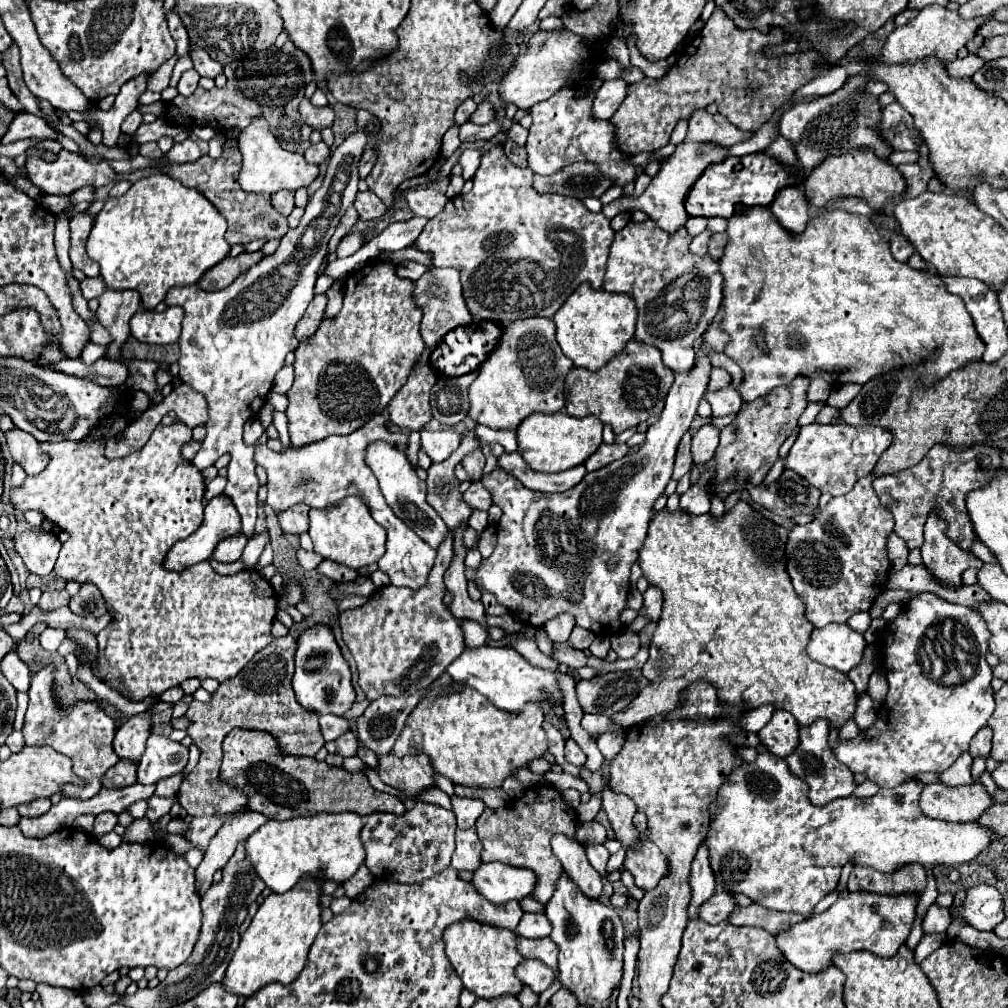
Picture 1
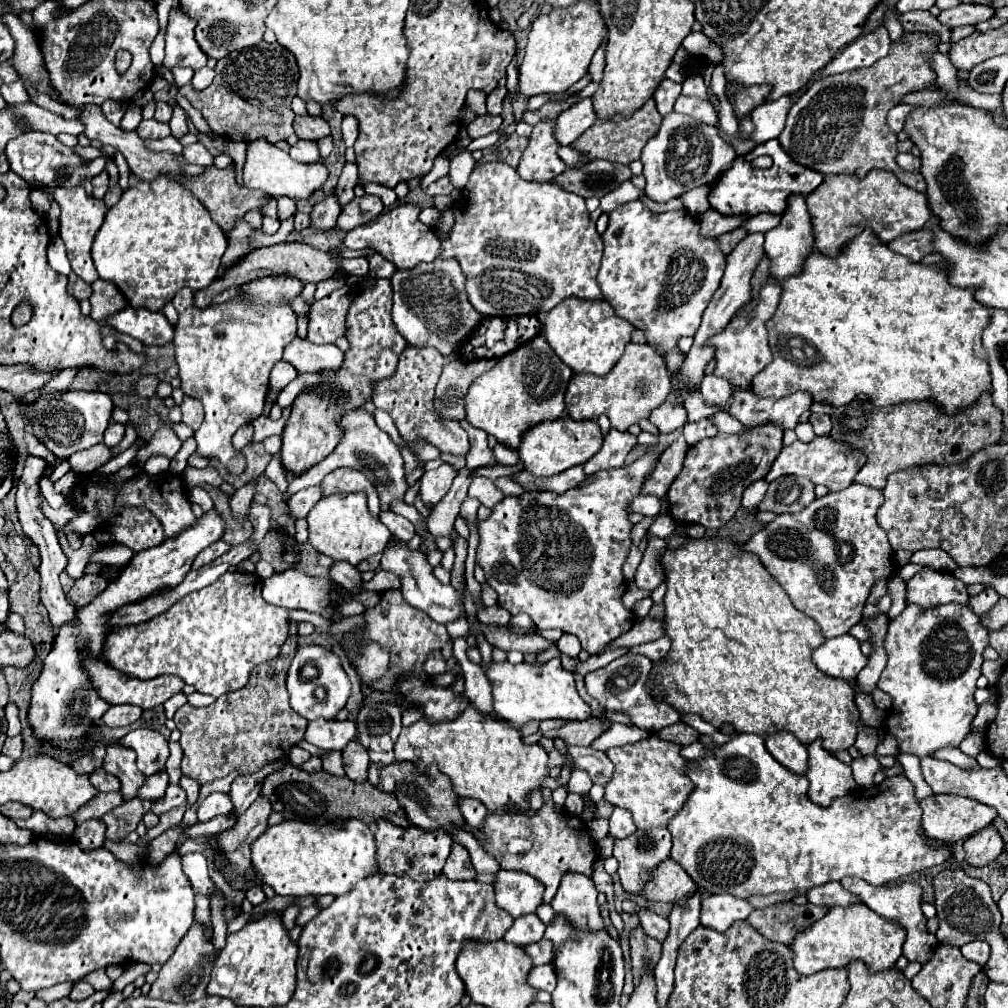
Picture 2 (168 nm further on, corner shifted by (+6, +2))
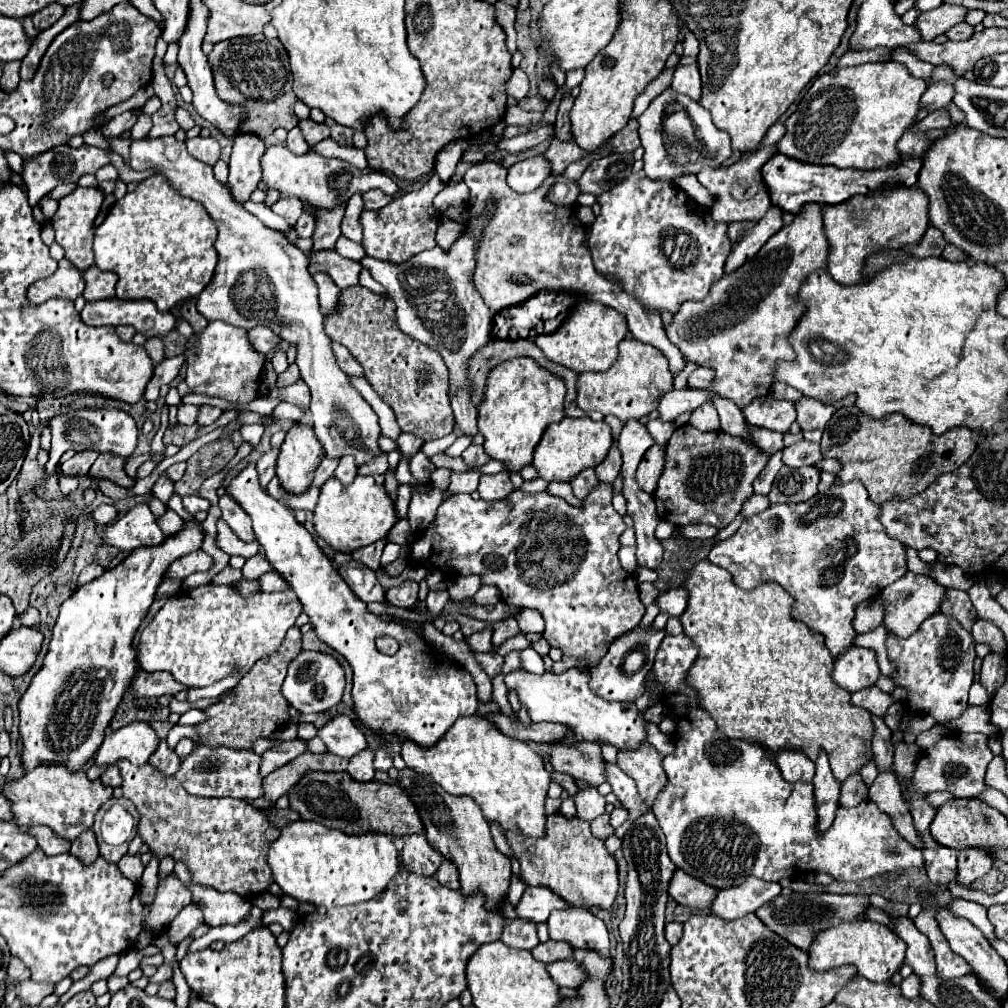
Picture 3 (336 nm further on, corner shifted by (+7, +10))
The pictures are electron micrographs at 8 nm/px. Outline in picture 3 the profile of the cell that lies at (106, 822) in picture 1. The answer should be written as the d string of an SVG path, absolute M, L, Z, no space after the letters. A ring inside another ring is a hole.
M87 831L83 837L79 835L79 837L73 841L69 853L75 855L77 859L81 859L81 863L91 865L91 861L99 857L99 847L97 847L97 841L95 841L95 833L93 833L93 831Z

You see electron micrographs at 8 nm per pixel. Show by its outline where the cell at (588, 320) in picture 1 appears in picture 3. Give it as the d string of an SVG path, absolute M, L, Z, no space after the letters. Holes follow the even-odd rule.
M581 301L575 305L573 313L567 321L549 335L539 335L535 345L545 353L545 357L553 363L559 363L575 373L583 371L607 371L617 361L617 345L627 335L625 315L617 313L611 307L597 305L593 301Z

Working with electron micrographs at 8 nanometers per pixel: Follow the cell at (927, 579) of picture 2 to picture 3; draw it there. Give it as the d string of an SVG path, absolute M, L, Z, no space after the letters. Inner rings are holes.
M909 571L907 575L903 575L903 577L897 579L893 585L889 585L889 587L885 587L885 589L881 591L879 597L881 597L881 603L883 603L883 607L885 607L885 617L883 617L883 623L881 623L881 625L883 625L889 633L905 639L905 637L913 635L913 633L919 629L919 625L937 611L943 595L945 595L945 587L943 587L943 585L935 583L935 581L929 579L929 577L915 575L915 573Z

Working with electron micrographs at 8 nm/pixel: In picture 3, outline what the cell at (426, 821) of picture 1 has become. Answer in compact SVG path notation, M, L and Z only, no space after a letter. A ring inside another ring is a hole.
M409 835L405 839L401 839L401 861L403 865L419 875L427 875L433 877L443 861L443 855L437 853L429 841L425 839L425 835Z

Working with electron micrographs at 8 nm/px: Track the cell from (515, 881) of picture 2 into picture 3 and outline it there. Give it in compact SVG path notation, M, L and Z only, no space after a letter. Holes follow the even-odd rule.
M527 887L515 911L519 913L519 917L529 917L535 923L545 923L553 909L565 909L565 907L569 907L569 903L557 897L551 889Z

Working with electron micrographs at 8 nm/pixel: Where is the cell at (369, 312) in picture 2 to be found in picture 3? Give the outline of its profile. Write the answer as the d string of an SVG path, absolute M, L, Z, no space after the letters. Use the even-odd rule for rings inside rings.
M295 423L281 445L275 467L281 487L291 495L303 495L311 487L313 471L323 457L325 451L313 433L313 427Z

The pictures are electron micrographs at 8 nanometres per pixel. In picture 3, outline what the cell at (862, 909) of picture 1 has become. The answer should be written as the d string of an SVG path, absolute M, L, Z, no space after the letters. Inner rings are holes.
M869 919L841 923L833 929L821 931L815 937L809 949L809 967L815 971L825 971L825 969L841 967L841 965L855 965L861 977L881 983L881 981L889 981L895 975L895 971L903 967L905 947L907 947L905 941L899 939L897 933L893 933L885 925L873 923Z

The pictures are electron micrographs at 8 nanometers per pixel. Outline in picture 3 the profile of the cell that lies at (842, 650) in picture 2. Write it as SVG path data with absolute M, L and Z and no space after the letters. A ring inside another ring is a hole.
M849 647L839 659L835 659L833 679L847 691L873 687L879 679L875 653L863 647Z

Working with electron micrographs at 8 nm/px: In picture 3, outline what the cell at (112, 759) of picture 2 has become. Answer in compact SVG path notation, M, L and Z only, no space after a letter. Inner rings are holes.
M119 761L119 769L123 775L123 785L121 785L123 797L129 799L137 807L139 817L141 817L137 835L141 835L143 843L147 843L149 853L153 857L157 857L159 861L163 857L173 857L175 861L183 861L187 865L187 869L191 871L191 881L195 885L205 885L205 887L217 889L221 893L233 891L247 901L251 901L255 895L269 889L269 885L273 883L273 877L271 877L271 869L265 861L265 845L269 845L269 841L277 839L279 829L271 825L265 811L261 811L241 799L193 797L181 787L181 783L175 777L163 775L159 769L155 769L149 763L139 767L139 765L131 765L129 761Z

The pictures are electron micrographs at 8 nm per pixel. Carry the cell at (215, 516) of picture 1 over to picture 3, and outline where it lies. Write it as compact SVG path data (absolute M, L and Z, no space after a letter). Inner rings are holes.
M197 521L185 523L185 527L177 535L167 537L161 545L135 549L117 567L105 571L95 581L79 587L61 605L61 613L53 627L53 639L49 643L49 653L43 661L43 667L33 677L29 689L23 693L19 701L19 715L21 715L19 735L23 741L21 765L25 773L29 773L29 769L35 769L39 763L59 763L75 773L81 771L85 763L97 753L105 737L105 729L109 727L109 721L115 715L115 709L121 703L121 697L135 673L135 651L131 647L131 641L155 599L163 573L175 559L197 551L201 543L203 543L201 525Z

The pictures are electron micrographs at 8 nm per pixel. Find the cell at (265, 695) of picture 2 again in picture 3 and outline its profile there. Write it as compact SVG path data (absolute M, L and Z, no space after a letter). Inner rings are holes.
M291 627L281 643L281 649L277 649L273 657L261 657L261 661L257 661L253 669L249 669L249 673L239 681L235 689L221 695L225 699L205 709L209 719L205 723L195 725L195 729L203 735L201 743L209 747L225 745L235 749L251 749L259 737L269 737L271 733L283 729L289 721L287 713L289 703L281 697L281 683L285 679L289 663L299 653L301 653L301 629Z

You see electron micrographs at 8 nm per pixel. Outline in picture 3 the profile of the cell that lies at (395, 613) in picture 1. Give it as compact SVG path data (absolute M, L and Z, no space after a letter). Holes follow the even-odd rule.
M471 445L471 447L467 447L467 449L463 451L463 461L473 467L473 465L485 465L485 463L489 463L491 459L489 459L489 455L483 451L481 445Z

